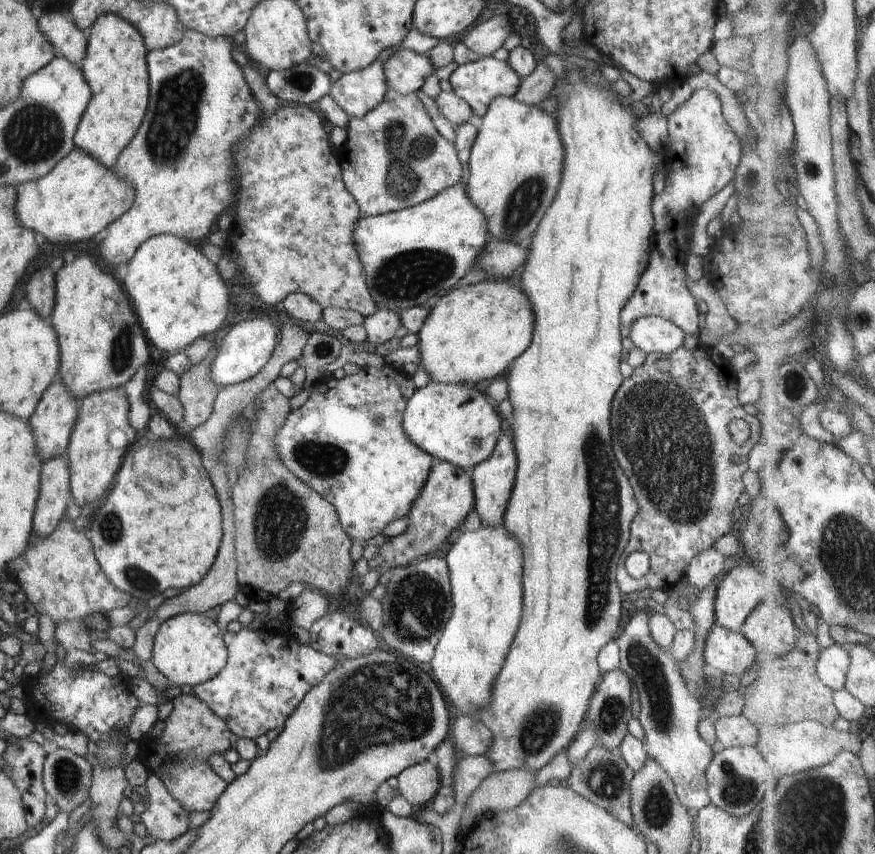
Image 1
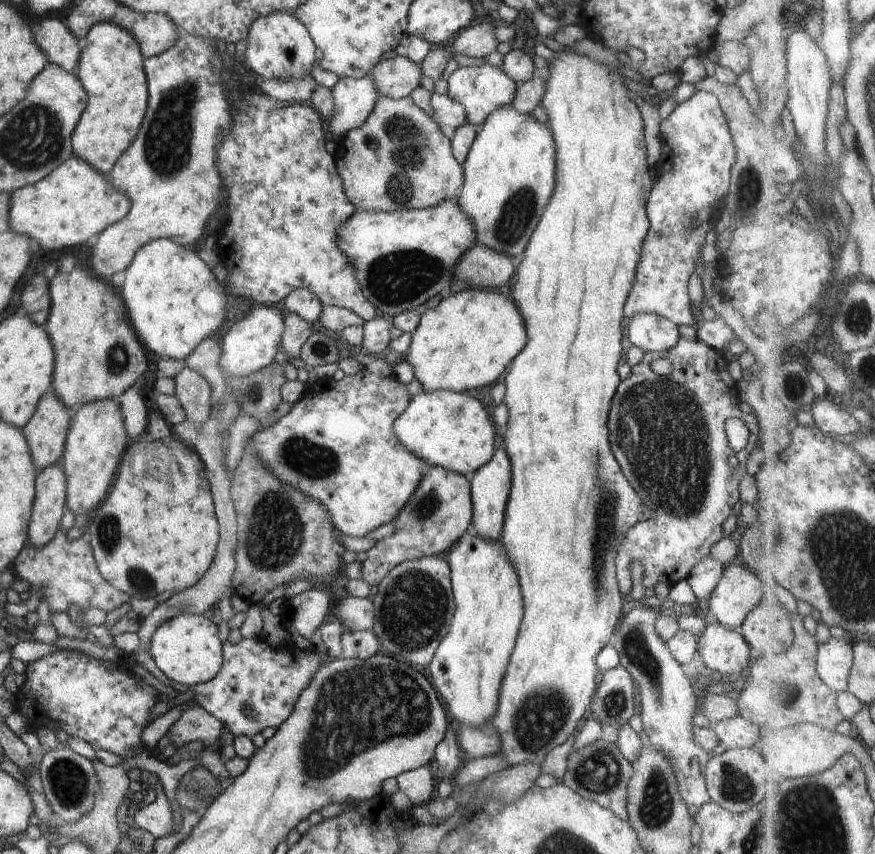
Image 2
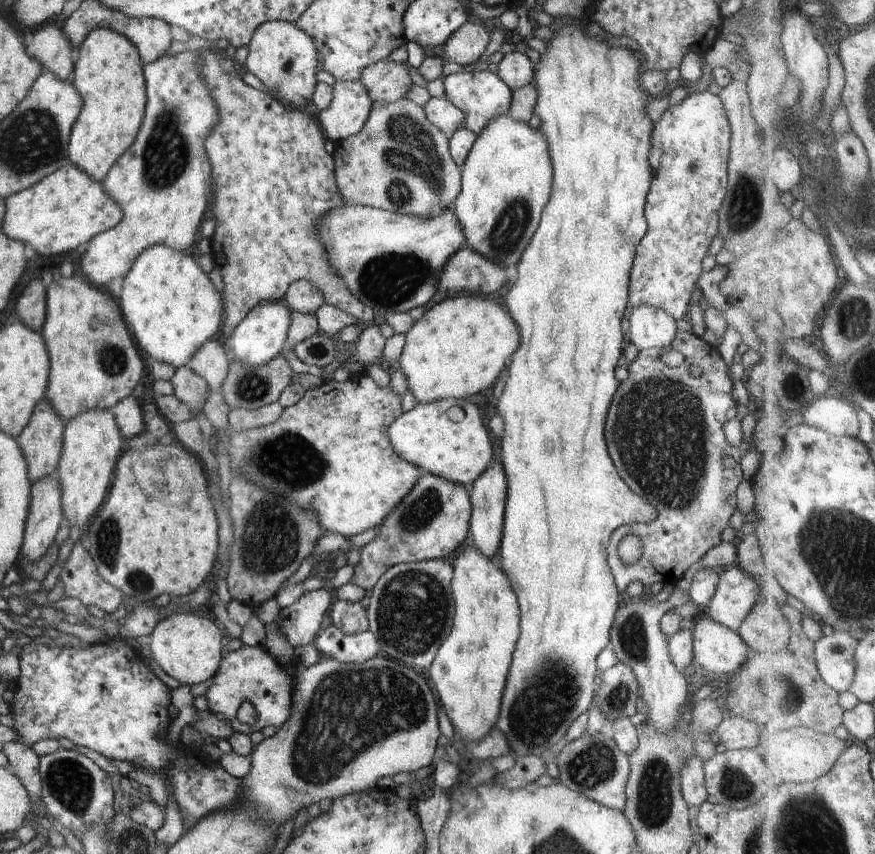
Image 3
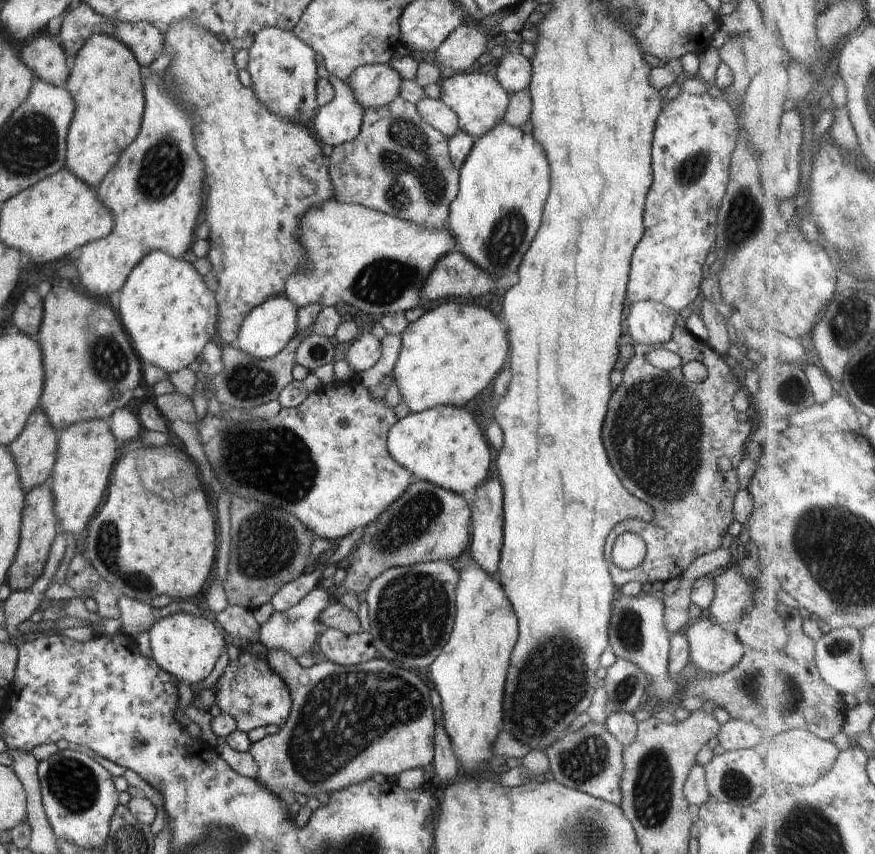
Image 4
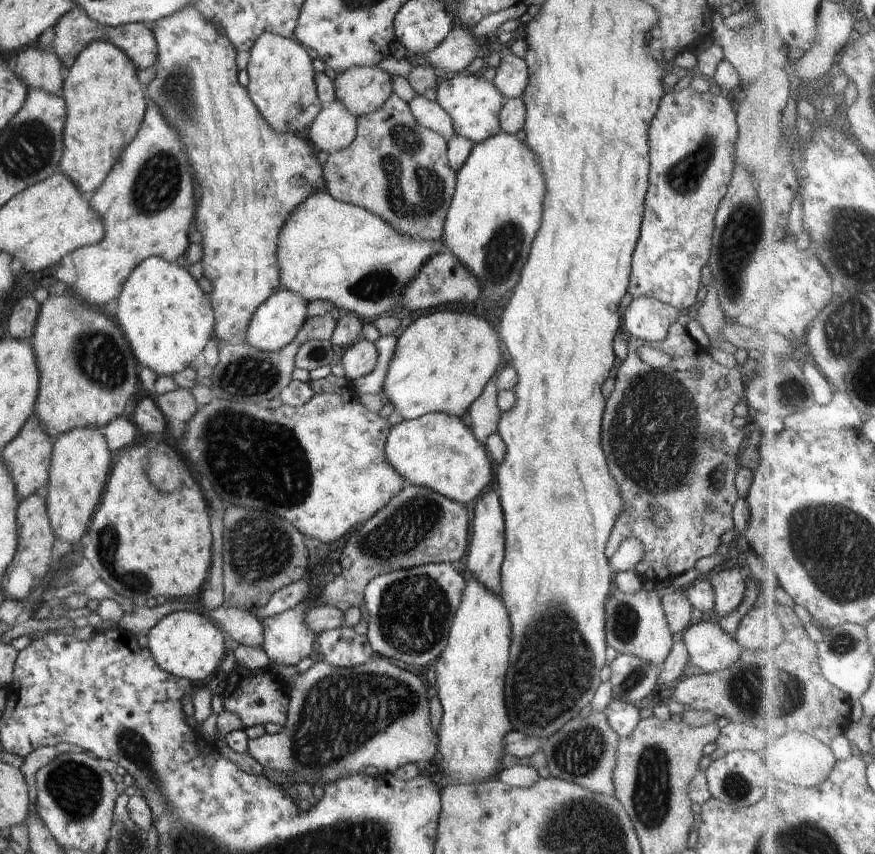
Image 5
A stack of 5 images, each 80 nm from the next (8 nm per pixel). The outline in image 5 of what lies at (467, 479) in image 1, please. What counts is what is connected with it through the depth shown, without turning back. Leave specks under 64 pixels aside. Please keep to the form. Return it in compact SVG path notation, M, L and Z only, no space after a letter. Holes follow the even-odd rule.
M406 482L398 496L394 496L382 510L378 510L377 514L374 514L372 518L362 524L360 530L352 533L352 536L348 538L346 547L342 550L342 555L338 561L342 565L342 574L335 576L332 583L326 584L322 588L319 603L334 606L334 608L338 608L344 613L350 606L360 609L360 606L365 602L363 593L366 586L380 574L431 563L459 561L464 556L468 546L470 518L466 507L464 504L458 504L458 502L454 502L450 498L445 498L442 494L430 490L430 488L410 485Z

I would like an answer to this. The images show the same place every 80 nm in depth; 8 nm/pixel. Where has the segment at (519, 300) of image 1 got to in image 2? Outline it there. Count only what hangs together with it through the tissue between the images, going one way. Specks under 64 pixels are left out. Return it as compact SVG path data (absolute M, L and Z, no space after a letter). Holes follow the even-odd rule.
M468 287L423 312L417 331L412 333L412 344L405 361L414 368L414 380L422 384L424 392L465 392L497 382L504 376L509 363L524 350L522 346L526 346L526 328L511 296L505 296L492 288Z

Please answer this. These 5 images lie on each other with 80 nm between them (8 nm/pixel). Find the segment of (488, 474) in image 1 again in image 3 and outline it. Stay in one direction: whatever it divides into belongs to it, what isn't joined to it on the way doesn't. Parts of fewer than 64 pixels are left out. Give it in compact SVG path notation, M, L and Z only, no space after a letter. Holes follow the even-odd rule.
M500 459L492 460L491 464L474 480L469 487L471 501L470 534L474 548L486 558L498 559L503 536L503 517L508 498L508 482Z

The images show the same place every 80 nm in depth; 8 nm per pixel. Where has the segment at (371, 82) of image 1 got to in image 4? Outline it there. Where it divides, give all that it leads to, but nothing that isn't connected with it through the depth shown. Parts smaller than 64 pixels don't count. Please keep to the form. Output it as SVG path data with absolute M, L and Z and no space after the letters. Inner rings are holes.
M332 76L329 84L334 92L333 100L317 109L311 123L313 132L326 150L357 138L366 112L356 102L346 82Z

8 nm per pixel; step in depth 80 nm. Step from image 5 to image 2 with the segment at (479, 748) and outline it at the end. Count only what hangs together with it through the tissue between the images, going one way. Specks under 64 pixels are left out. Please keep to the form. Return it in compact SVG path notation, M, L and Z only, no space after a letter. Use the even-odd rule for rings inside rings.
M465 533L449 552L446 562L451 570L455 612L450 620L448 634L442 638L432 663L426 669L426 674L430 672L434 688L446 702L448 712L454 716L456 723L480 728L496 714L500 684L502 684L506 666L518 637L518 628L524 616L522 590L518 584L514 562L510 562L501 539L484 540L480 536L470 536Z

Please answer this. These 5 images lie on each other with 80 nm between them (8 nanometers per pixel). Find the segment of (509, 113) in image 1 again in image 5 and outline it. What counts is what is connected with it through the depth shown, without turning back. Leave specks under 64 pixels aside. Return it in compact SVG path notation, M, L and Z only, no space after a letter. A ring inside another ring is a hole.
M498 132L495 136L490 136L486 138L483 142L479 144L474 144L470 155L467 160L464 162L464 166L460 168L460 171L457 173L456 178L456 189L455 194L452 198L452 203L450 204L450 209L448 210L446 220L444 222L444 229L442 232L442 241L451 254L454 254L462 266L466 266L480 282L482 286L482 298L488 300L488 304L496 304L500 302L504 296L510 296L510 292L518 285L520 281L520 272L526 264L528 259L528 254L530 254L530 244L540 228L540 222L542 222L542 212L543 212L543 201L546 194L546 180L544 180L544 172L542 172L542 166L534 154L534 150L530 146L526 146L526 142L520 142L516 134L506 134L506 132Z

